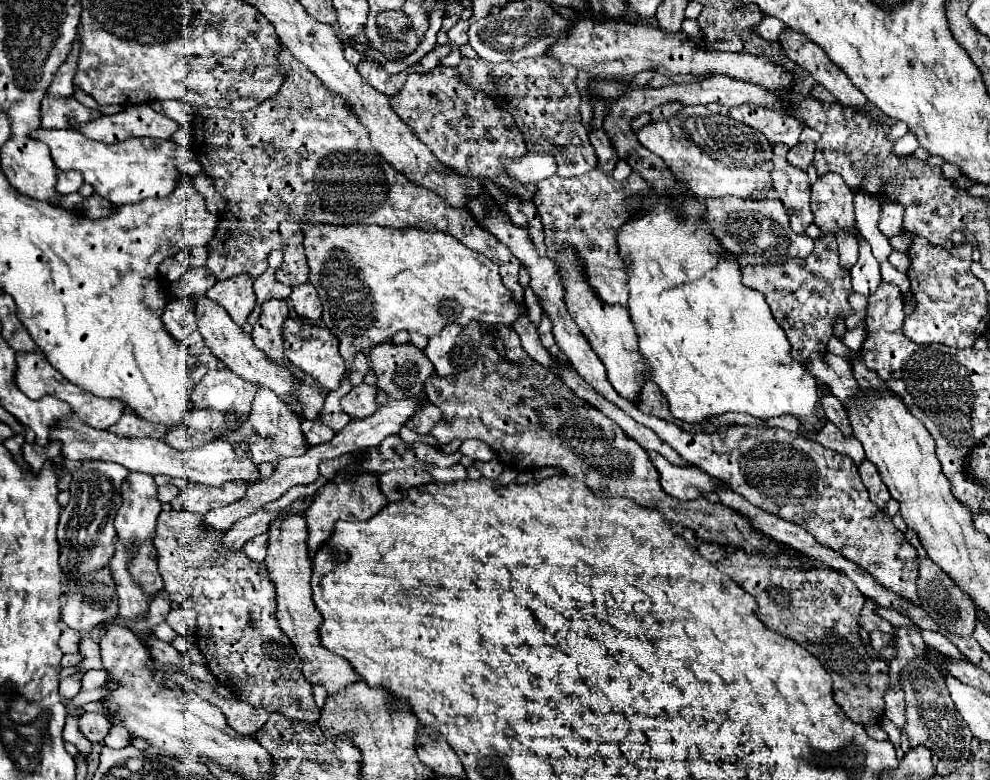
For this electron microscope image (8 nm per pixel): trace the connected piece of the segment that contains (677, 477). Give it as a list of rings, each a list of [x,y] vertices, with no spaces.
[[[649,453],[649,457],[659,469],[663,491],[675,499],[697,499],[701,493],[709,493],[711,487],[715,487],[715,479],[711,479],[711,475],[707,475],[705,471],[699,471],[695,467],[675,467],[667,463],[661,455]]]

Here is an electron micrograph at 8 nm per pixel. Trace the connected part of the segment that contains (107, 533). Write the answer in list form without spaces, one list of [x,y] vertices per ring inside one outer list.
[[[83,461],[79,469],[71,473],[71,499],[69,505],[63,509],[61,519],[59,519],[59,529],[57,529],[57,541],[61,545],[61,569],[67,571],[95,571],[95,567],[103,567],[109,563],[109,559],[115,553],[115,527],[113,519],[117,509],[121,507],[121,485],[129,471],[125,467],[119,467],[117,463],[103,463],[103,461]]]

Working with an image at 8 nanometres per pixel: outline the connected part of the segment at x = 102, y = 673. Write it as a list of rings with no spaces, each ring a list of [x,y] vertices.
[[[90,669],[88,670],[81,682],[81,691],[93,690],[95,688],[101,687],[104,683],[106,683],[108,679],[108,673],[104,669]]]

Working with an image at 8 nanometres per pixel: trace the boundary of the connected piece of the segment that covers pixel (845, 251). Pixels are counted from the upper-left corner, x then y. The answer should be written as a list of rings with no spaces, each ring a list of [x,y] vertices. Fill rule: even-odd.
[[[838,231],[835,236],[838,243],[840,265],[845,269],[851,269],[851,265],[855,265],[857,257],[859,257],[857,239],[846,231]]]

